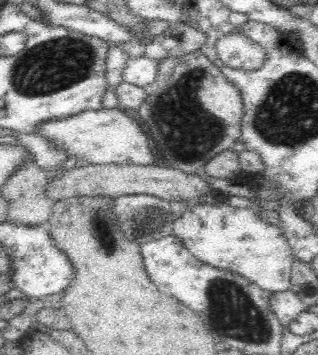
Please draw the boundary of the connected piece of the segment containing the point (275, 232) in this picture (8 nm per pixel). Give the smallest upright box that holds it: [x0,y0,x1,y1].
[172,203,295,294]

